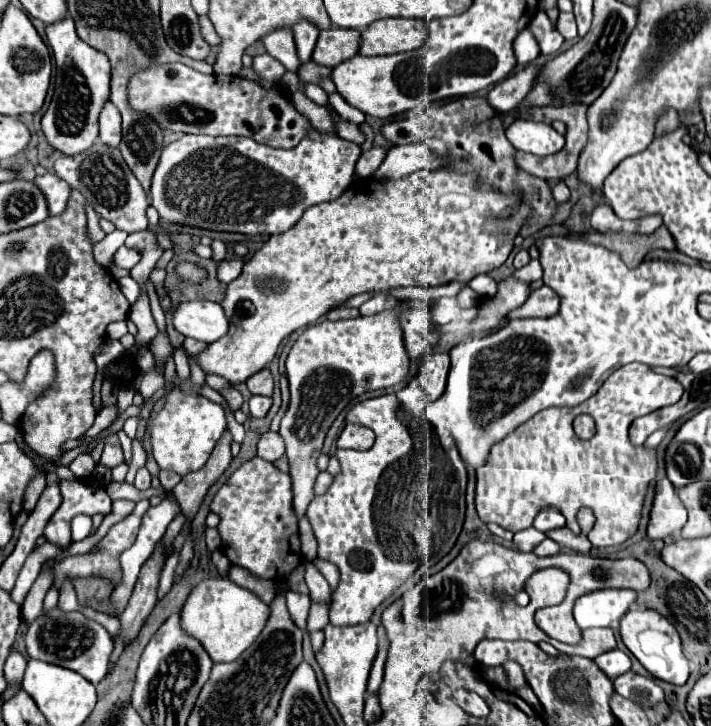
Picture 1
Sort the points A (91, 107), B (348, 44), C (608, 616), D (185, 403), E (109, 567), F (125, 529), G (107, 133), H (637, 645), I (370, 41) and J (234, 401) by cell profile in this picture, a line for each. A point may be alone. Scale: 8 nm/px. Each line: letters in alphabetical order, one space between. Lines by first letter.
A
B
C
D
E F
G
H
I
J

